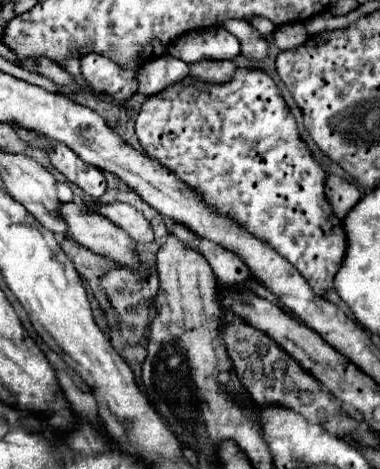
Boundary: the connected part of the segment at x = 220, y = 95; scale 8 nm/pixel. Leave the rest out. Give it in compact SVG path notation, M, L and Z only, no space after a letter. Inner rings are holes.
M239 70L235 72L233 80L231 82L225 82L225 84L207 84L207 82L201 82L197 78L183 78L181 82L177 82L175 86L169 86L167 90L161 90L159 94L153 94L151 98L145 100L145 104L141 106L141 112L137 116L137 122L135 122L135 132L137 132L137 138L141 142L141 146L145 148L145 152L153 158L157 158L163 166L167 166L169 170L173 170L185 184L189 184L191 188L195 188L213 208L217 208L219 214L231 218L239 226L243 226L248 232L253 232L255 236L261 236L263 242L271 244L277 252L281 252L281 256L285 256L301 274L303 278L309 282L309 286L313 288L315 294L323 296L325 290L333 288L333 276L337 274L339 266L341 266L341 260L343 260L343 254L345 254L345 232L343 232L343 224L341 220L333 214L327 198L325 198L325 172L323 168L315 162L311 150L307 148L307 144L299 138L299 132L297 132L297 124L295 124L295 118L291 116L281 92L277 90L275 82L261 70Z

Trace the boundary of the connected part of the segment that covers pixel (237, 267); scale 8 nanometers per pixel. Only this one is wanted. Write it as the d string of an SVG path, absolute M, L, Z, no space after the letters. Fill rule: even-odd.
M174 222L170 233L175 234L185 246L195 248L203 254L207 258L207 262L211 264L211 268L213 268L219 282L223 282L227 286L235 286L235 284L243 282L251 276L249 268L233 252L227 252L227 250L223 250L221 246L217 246L209 240L197 238L197 235L184 224Z

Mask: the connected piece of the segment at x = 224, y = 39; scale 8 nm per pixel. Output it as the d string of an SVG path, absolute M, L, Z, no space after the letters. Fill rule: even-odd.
M219 26L187 32L171 44L167 52L187 64L203 60L233 60L239 54L239 42L231 32Z

